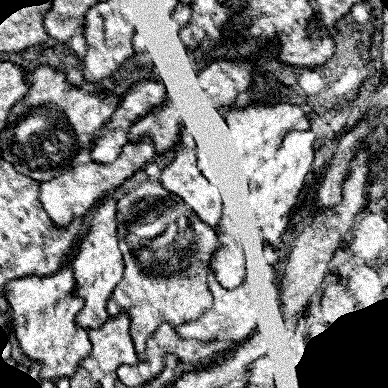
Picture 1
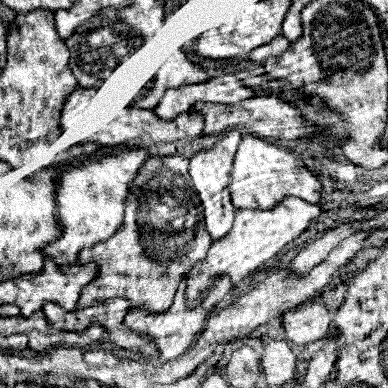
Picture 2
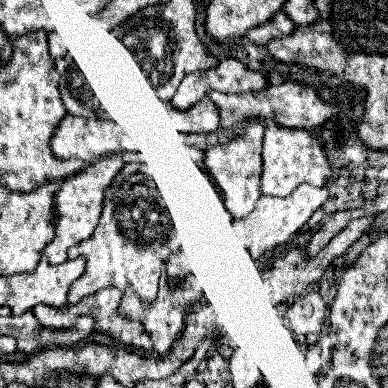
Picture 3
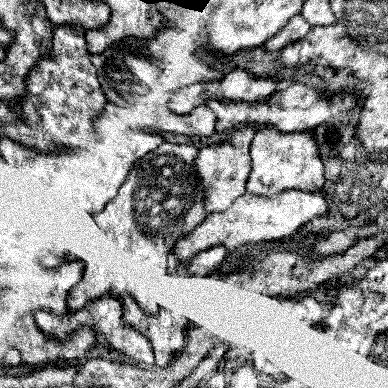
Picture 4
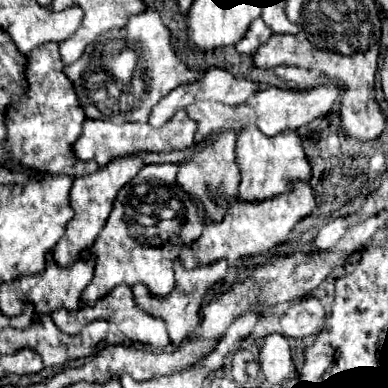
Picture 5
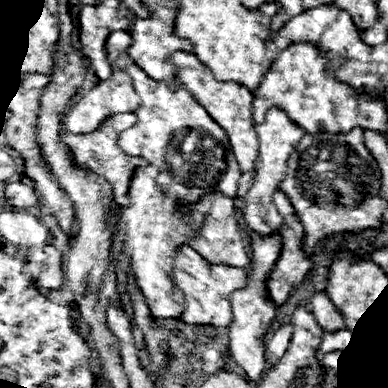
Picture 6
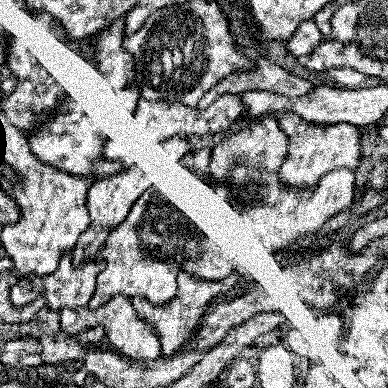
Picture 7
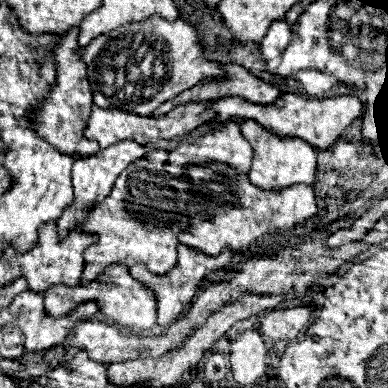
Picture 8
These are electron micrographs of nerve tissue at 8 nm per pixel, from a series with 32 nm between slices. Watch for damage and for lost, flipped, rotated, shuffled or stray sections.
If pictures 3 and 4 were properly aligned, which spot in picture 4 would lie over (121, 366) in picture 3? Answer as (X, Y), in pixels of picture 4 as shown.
(119, 381)

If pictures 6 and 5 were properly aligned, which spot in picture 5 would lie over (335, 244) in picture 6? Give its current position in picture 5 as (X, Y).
(190, 48)

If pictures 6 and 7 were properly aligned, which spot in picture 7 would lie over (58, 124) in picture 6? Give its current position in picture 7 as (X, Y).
(153, 370)

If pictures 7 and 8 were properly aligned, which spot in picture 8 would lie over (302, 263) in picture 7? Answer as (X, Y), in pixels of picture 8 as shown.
(274, 260)

